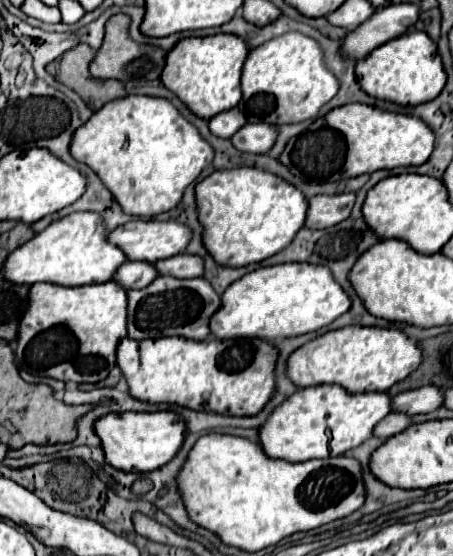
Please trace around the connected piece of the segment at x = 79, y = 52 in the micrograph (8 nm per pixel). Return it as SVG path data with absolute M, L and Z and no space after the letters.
M77 44L57 60L47 64L47 72L61 84L75 90L91 110L99 110L103 104L125 96L123 84L117 80L95 80L89 76L89 60L93 50L87 44Z

